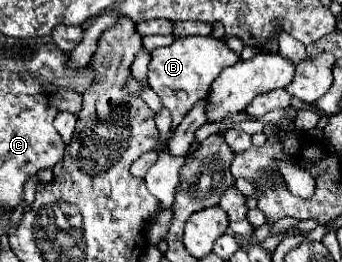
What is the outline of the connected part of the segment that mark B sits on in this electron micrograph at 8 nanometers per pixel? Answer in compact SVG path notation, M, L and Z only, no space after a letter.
M178 37L168 47L158 47L152 51L152 59L148 65L148 85L162 99L162 105L172 113L172 133L176 125L184 119L184 115L192 109L192 105L204 97L208 97L214 79L230 65L236 65L240 57L228 49L222 39L214 37Z

